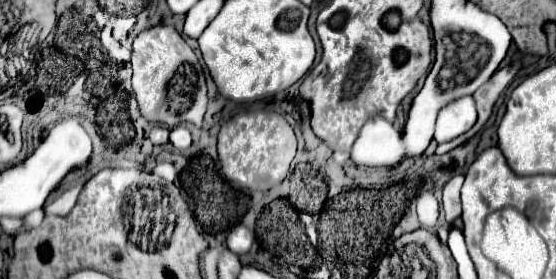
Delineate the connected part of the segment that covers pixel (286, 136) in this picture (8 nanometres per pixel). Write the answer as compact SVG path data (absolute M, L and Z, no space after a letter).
M249 111L227 119L219 131L219 163L227 181L257 191L269 191L279 185L289 173L291 161L297 151L297 139L291 125L275 111Z

